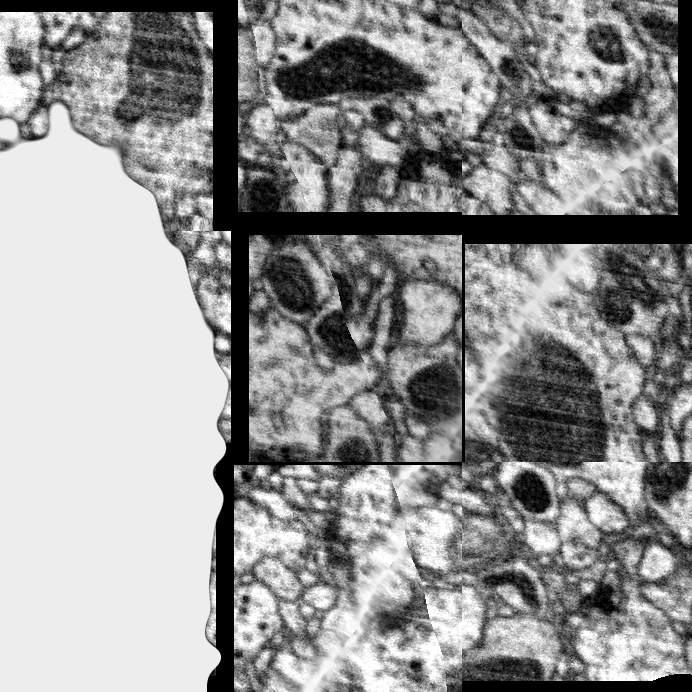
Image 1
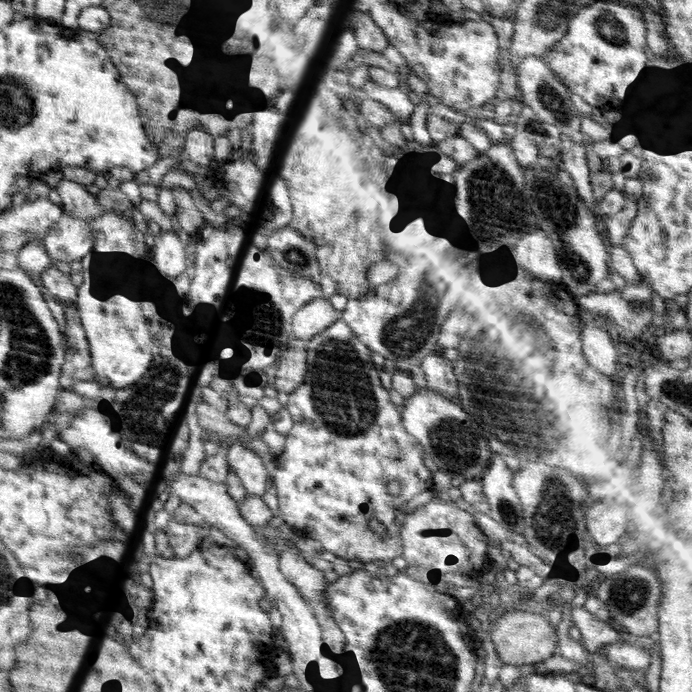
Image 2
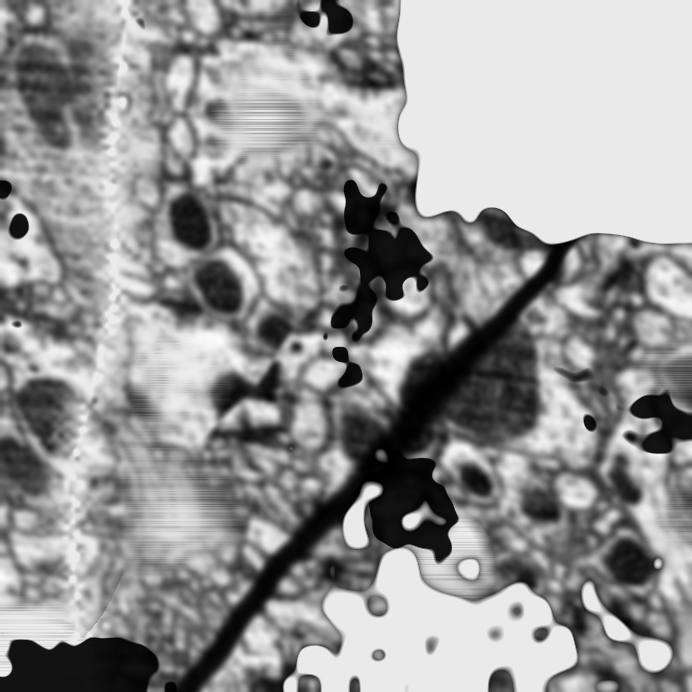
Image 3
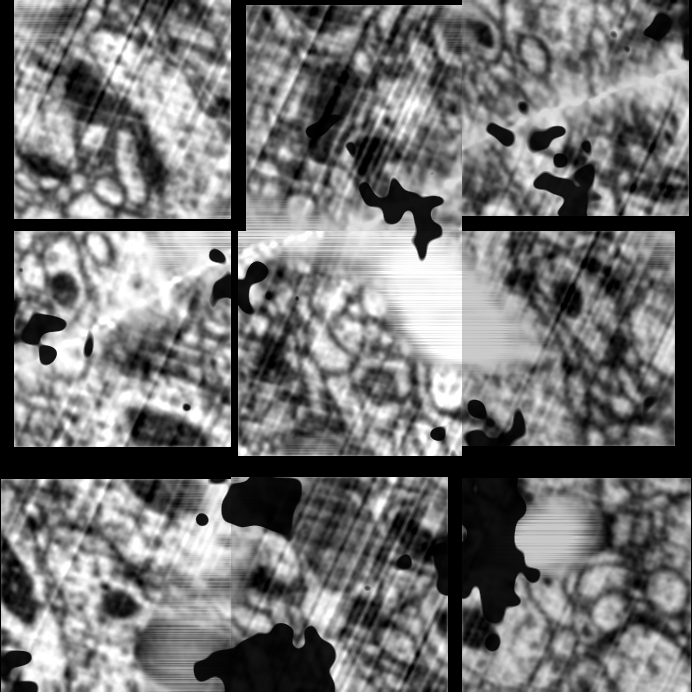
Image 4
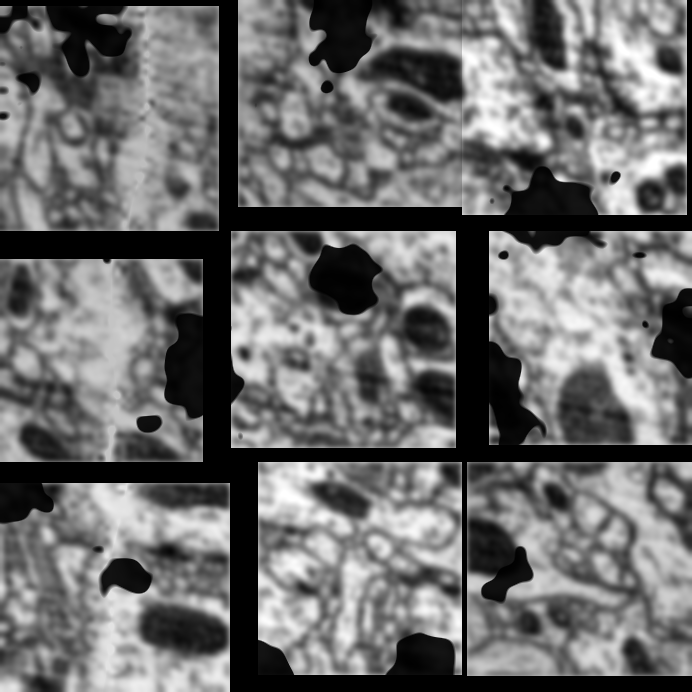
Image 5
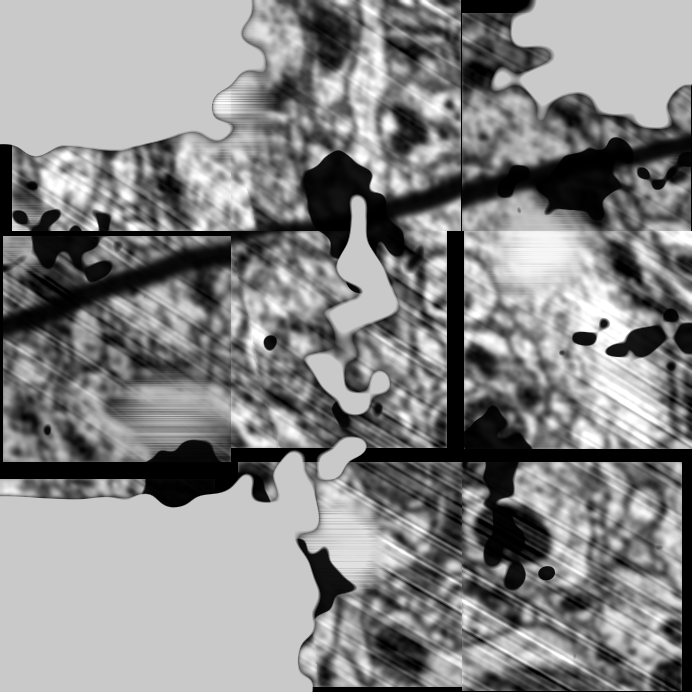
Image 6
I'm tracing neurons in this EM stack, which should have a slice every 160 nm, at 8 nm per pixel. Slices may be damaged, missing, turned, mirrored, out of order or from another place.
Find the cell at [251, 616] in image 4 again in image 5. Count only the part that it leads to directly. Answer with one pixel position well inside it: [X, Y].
[321, 544]

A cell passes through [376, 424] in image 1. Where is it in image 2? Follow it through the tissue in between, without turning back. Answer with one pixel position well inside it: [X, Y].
[318, 315]

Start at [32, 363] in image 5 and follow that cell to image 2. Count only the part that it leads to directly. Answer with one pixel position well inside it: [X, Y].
[73, 239]

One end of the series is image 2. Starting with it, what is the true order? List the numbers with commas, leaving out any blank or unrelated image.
2, 3, 1, 5, 6, 4

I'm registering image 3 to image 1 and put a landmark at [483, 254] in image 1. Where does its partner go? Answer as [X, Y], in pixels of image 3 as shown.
[452, 236]

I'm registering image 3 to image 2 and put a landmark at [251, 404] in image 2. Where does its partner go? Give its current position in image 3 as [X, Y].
[263, 459]

